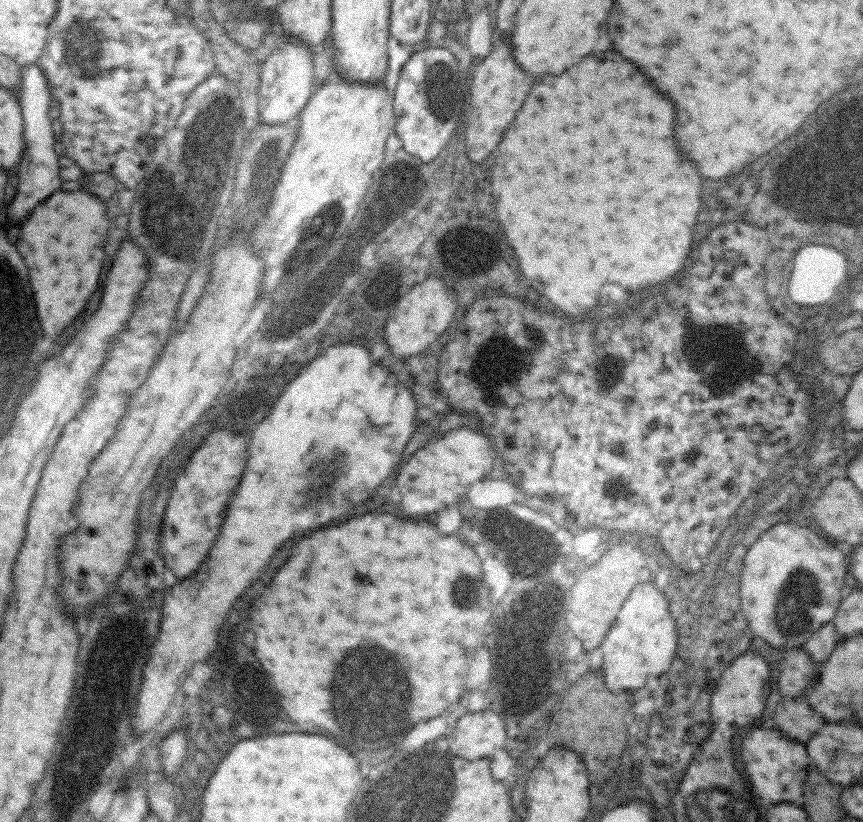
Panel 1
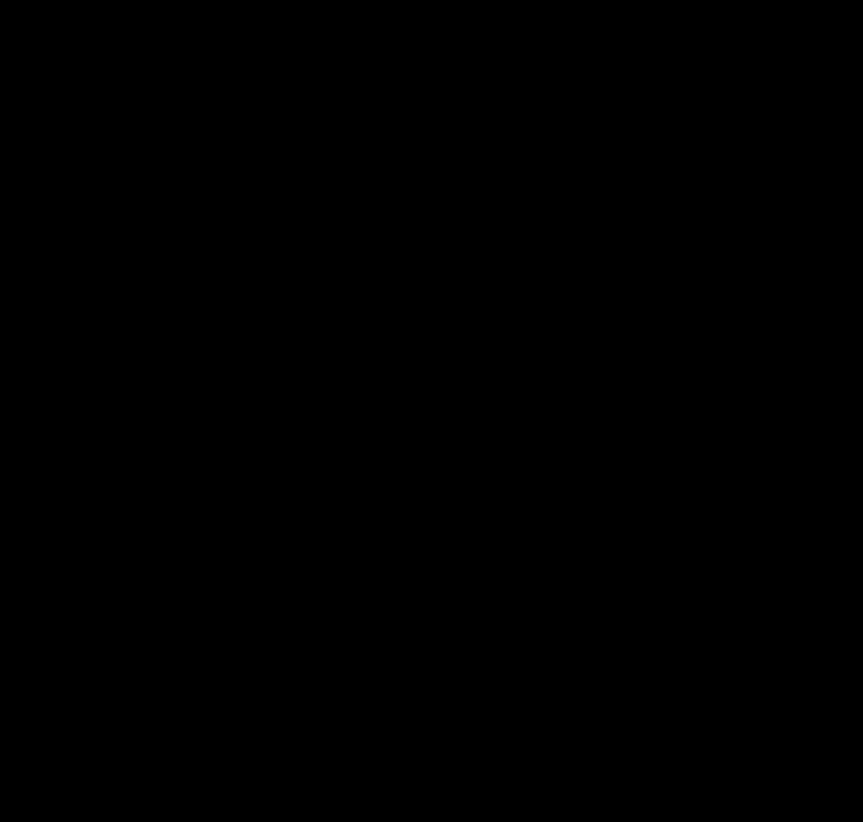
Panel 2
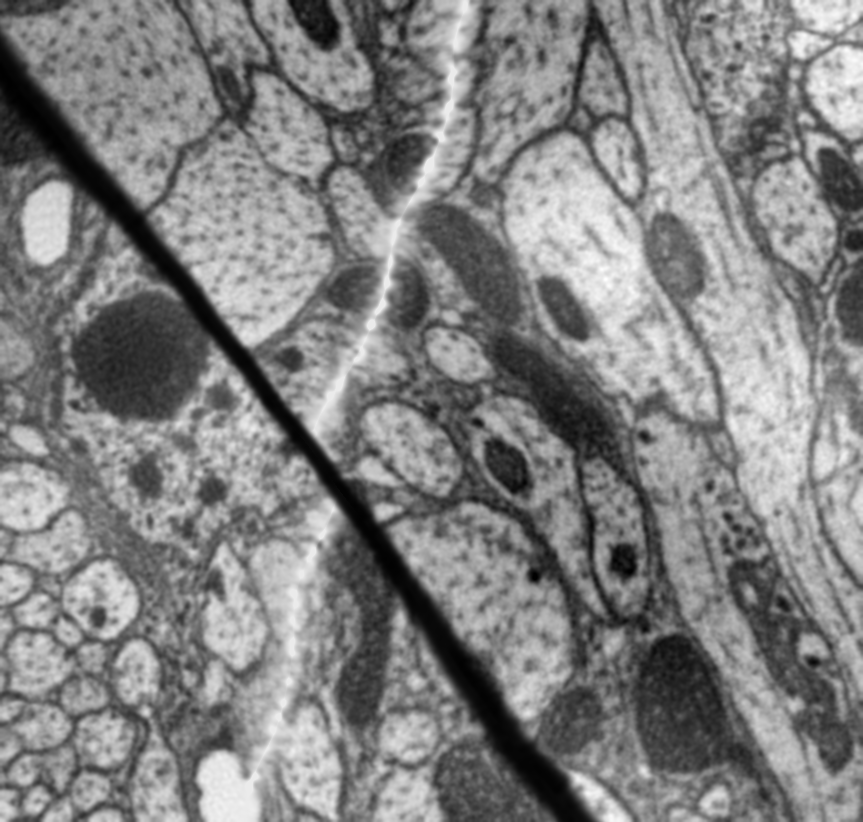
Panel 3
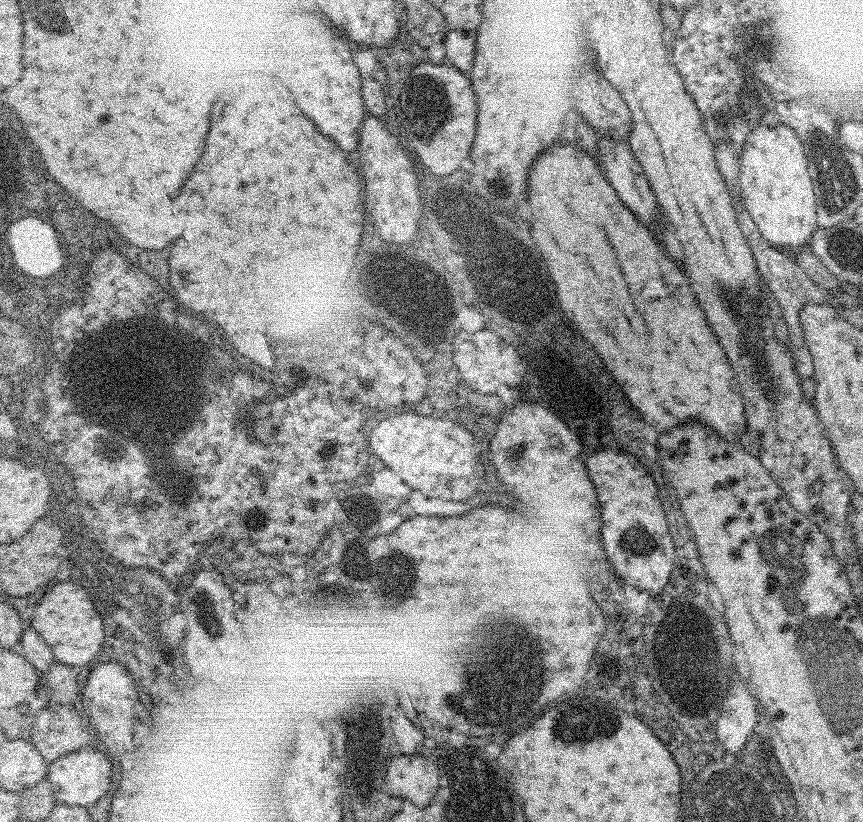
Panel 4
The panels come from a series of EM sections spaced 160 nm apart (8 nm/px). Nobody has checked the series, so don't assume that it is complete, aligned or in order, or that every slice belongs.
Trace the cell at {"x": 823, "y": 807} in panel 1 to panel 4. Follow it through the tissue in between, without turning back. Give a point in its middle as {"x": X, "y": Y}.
{"x": 39, "y": 802}

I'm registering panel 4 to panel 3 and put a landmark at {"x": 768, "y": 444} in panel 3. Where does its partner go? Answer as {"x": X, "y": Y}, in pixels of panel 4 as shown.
{"x": 785, "y": 414}

